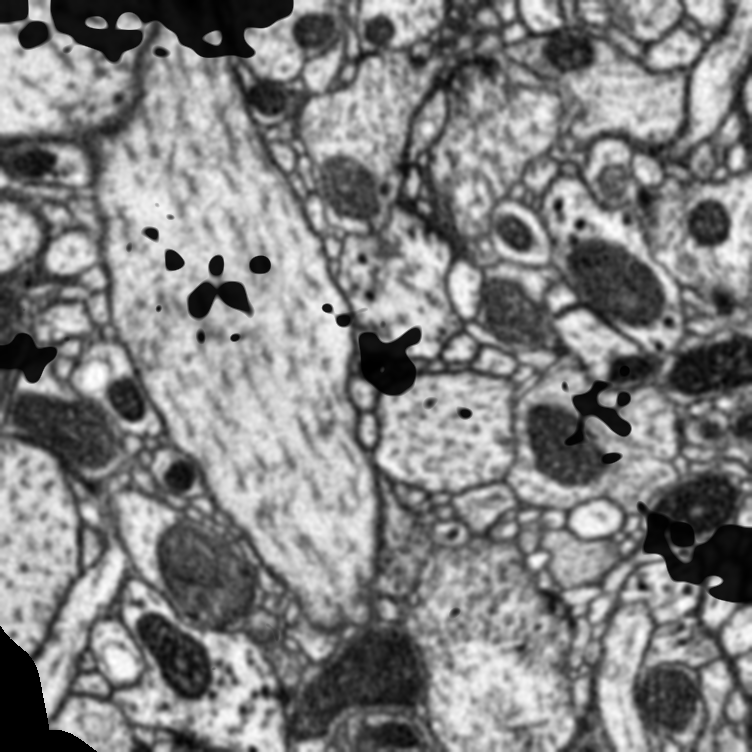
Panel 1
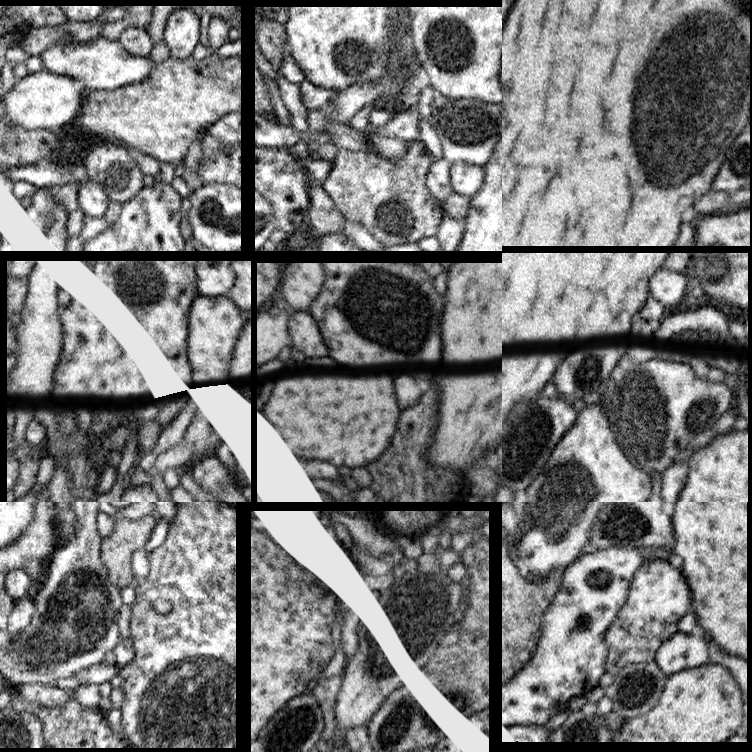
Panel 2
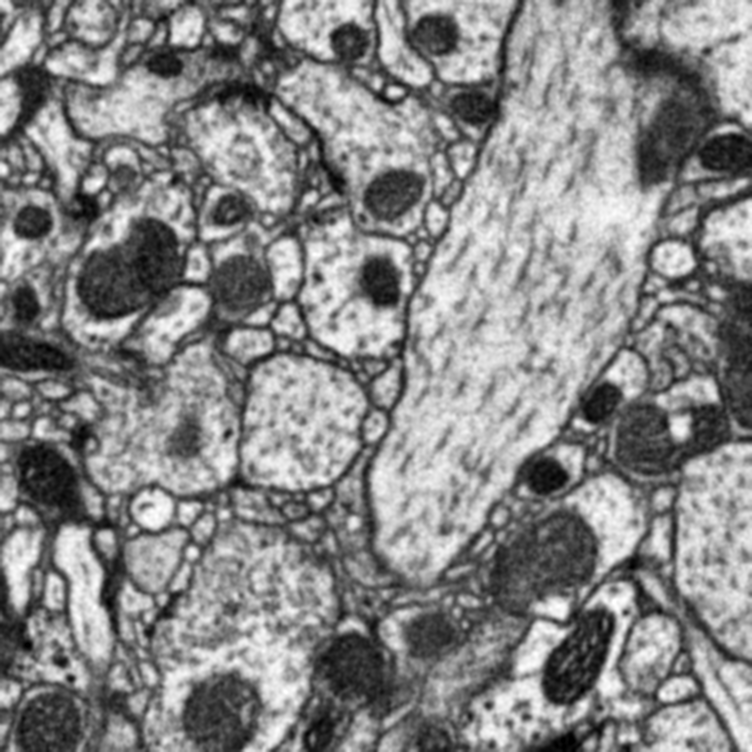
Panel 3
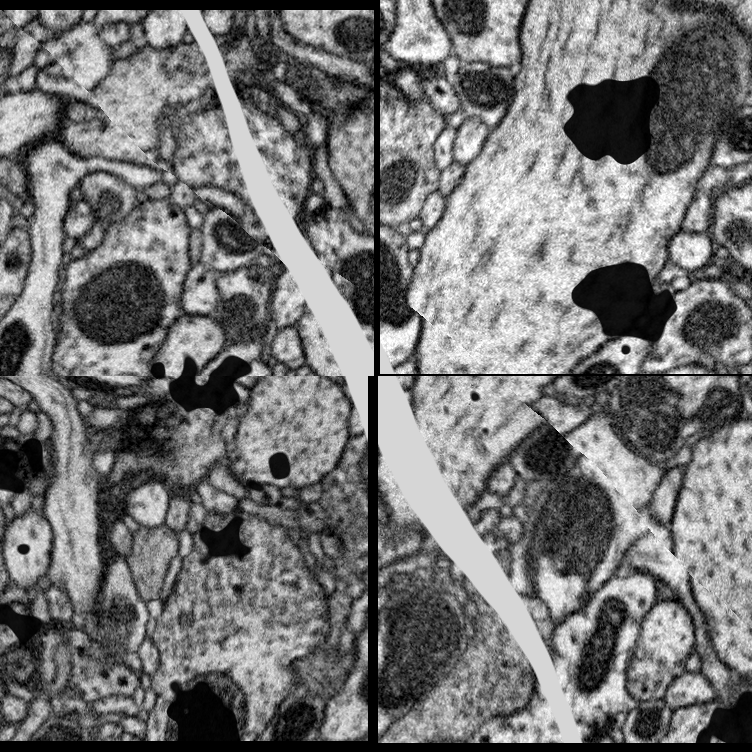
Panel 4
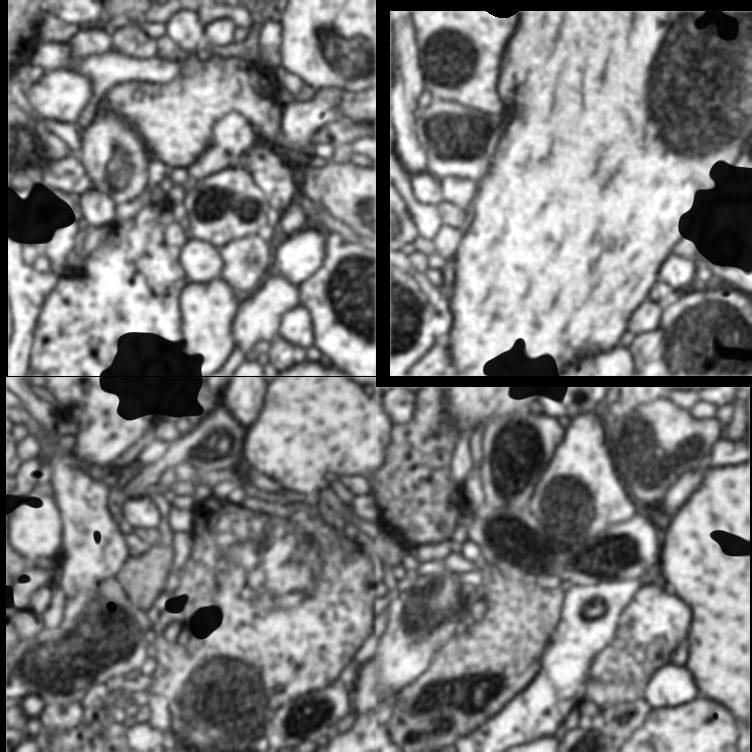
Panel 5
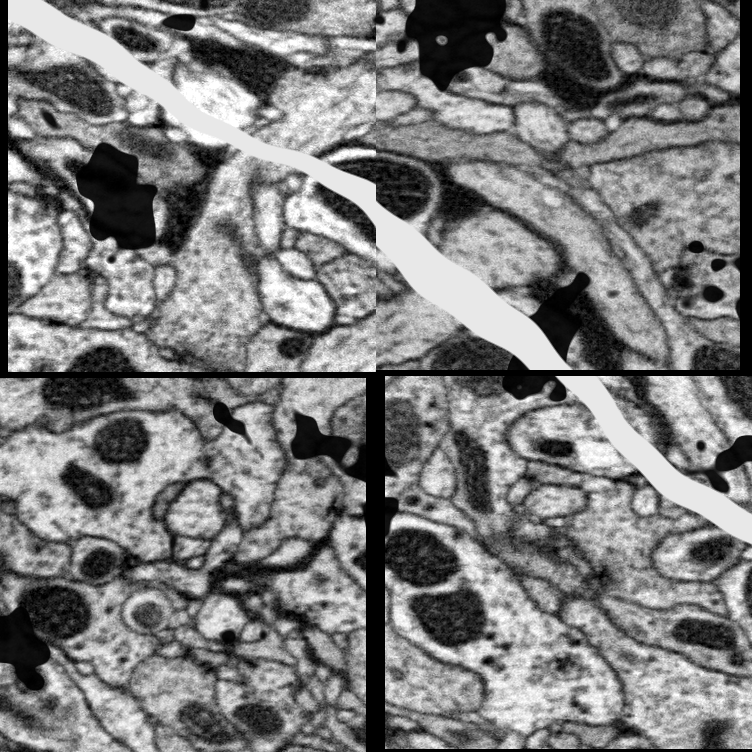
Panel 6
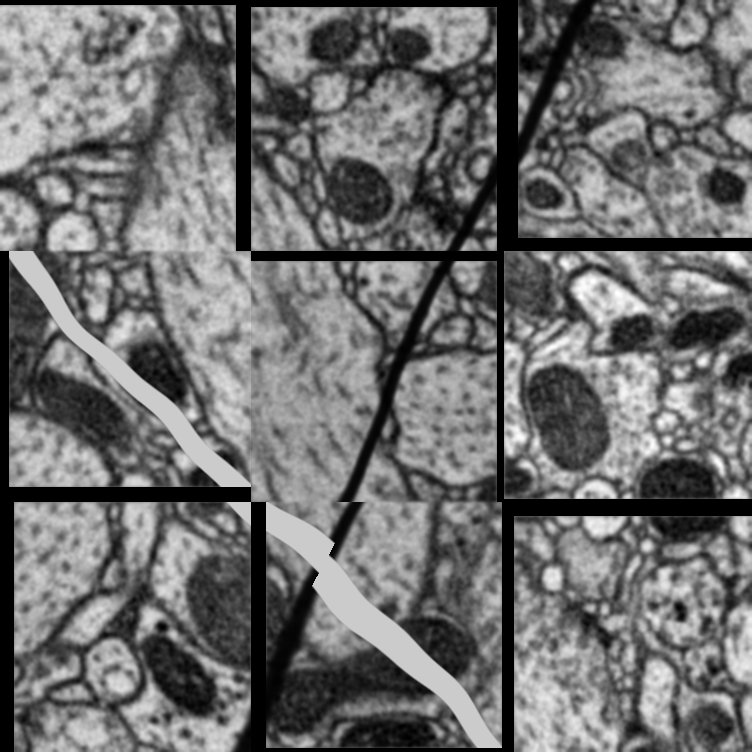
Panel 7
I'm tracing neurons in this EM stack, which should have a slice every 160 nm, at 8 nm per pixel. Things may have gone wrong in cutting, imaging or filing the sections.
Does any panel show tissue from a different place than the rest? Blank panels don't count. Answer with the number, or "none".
6

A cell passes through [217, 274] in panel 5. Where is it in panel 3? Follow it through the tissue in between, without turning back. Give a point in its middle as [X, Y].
[199, 267]

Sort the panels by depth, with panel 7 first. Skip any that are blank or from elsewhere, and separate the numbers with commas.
7, 1, 3, 4, 2, 5

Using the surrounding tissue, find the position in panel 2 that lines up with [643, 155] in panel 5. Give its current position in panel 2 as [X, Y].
[627, 164]

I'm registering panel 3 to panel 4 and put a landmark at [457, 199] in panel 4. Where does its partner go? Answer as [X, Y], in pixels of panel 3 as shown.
[457, 212]

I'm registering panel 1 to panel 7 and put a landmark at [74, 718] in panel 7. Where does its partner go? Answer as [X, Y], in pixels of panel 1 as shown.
[85, 708]

